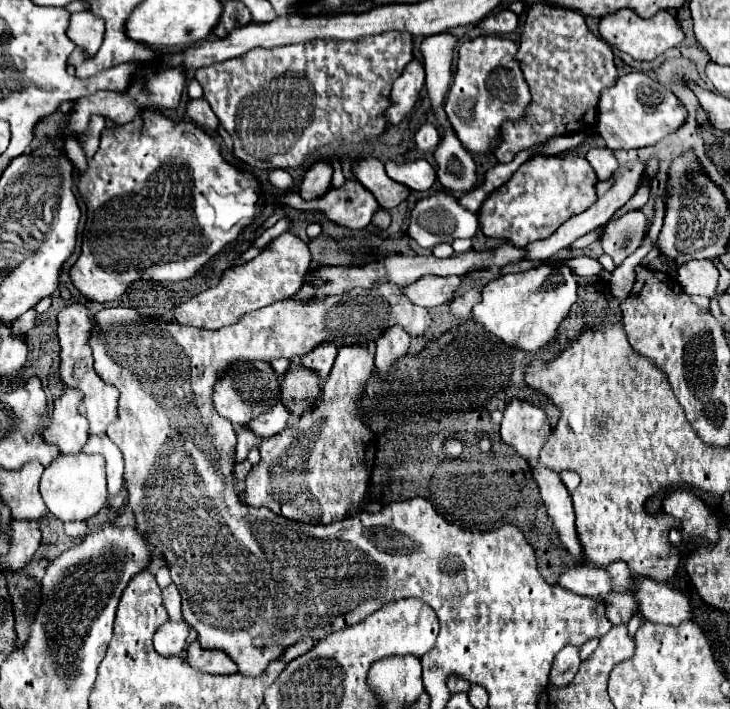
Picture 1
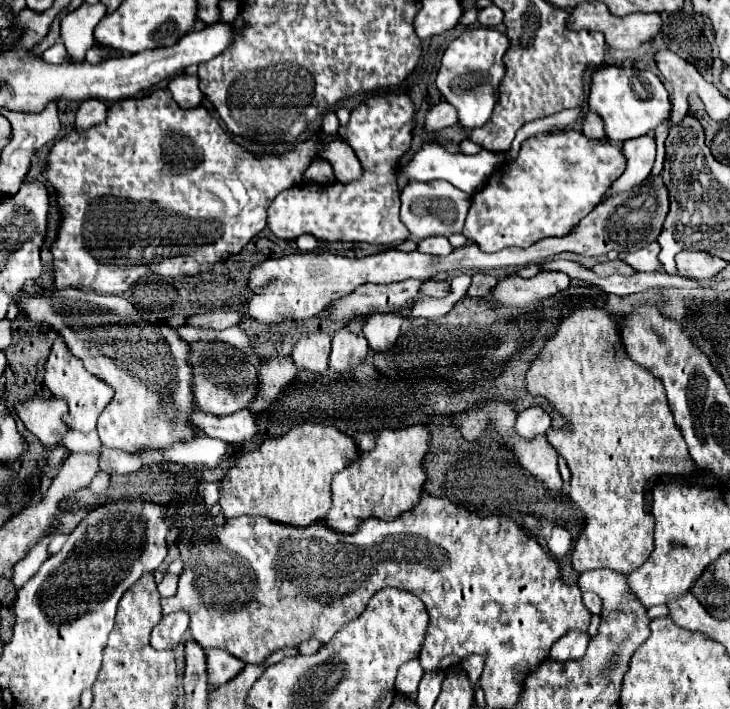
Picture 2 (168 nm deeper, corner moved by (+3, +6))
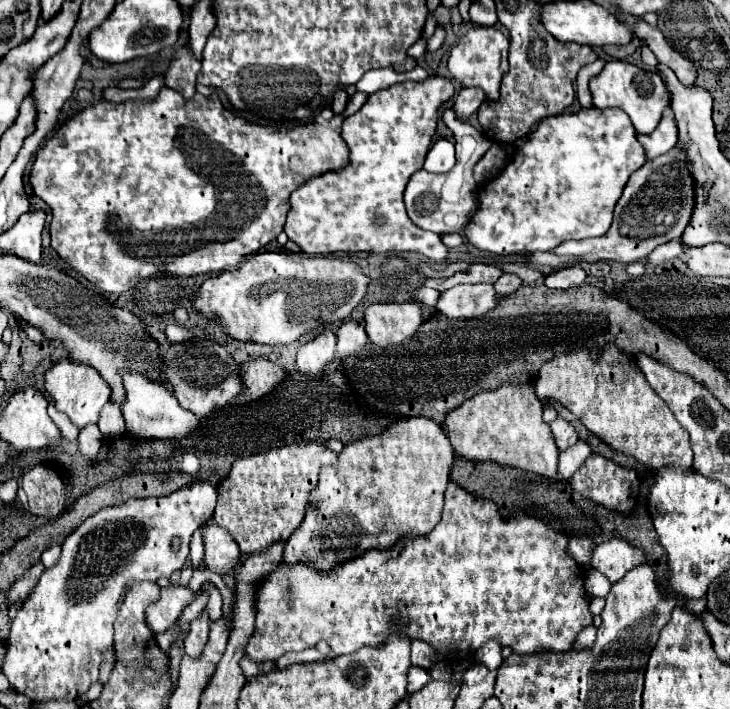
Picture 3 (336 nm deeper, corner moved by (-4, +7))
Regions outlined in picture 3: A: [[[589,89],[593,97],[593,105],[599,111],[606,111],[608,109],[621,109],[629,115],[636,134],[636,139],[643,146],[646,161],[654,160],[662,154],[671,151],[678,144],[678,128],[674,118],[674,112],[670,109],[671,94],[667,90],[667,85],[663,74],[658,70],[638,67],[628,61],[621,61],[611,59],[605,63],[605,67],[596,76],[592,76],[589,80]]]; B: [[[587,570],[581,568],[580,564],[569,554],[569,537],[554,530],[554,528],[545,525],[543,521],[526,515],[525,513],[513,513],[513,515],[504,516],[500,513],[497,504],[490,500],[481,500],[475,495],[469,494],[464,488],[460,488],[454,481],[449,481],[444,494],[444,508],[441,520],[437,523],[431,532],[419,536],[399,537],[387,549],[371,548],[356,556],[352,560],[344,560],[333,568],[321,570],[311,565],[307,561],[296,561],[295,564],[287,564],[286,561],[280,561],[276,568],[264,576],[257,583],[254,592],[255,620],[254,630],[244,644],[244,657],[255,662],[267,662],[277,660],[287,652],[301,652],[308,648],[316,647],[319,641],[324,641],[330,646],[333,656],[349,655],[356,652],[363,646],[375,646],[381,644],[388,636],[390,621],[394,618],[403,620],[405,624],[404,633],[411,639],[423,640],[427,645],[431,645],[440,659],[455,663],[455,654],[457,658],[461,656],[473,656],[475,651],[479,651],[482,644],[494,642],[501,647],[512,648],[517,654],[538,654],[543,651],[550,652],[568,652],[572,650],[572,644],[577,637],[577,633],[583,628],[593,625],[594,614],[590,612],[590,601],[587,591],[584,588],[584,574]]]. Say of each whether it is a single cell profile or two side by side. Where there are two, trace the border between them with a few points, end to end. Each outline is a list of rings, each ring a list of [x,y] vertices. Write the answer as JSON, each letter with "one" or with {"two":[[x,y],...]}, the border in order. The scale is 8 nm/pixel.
{"A":{"two":[[669,107],[662,112],[658,123],[649,133],[638,133]]},"B":"one"}

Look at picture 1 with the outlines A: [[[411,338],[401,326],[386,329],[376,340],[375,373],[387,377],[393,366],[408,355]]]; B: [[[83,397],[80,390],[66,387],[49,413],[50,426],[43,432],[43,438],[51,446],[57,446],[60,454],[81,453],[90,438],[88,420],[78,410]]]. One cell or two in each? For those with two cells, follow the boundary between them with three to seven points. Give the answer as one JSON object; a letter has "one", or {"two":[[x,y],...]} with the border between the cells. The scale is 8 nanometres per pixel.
{"A":"one","B":"one"}

